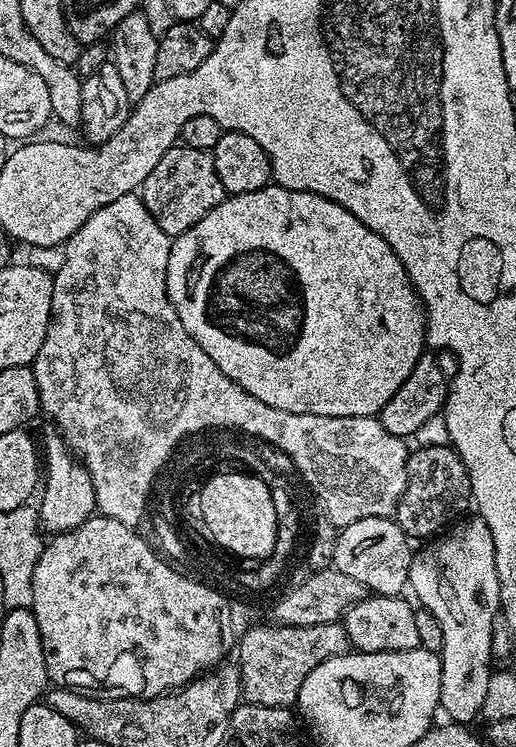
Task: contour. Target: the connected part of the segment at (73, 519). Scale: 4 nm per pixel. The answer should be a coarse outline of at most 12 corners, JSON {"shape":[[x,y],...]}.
{"shape":[[55,427],[42,436],[40,527],[68,532],[96,512],[94,482]]}

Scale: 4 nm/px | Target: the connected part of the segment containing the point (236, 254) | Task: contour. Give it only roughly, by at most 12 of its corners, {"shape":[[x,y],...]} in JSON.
{"shape":[[269,186],[172,240],[258,402],[376,416],[426,352],[398,254]]}

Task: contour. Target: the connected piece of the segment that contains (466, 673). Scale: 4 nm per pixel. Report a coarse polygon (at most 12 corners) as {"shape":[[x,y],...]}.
{"shape":[[490,526],[413,555],[408,588],[444,649],[439,711],[483,710],[500,612]]}

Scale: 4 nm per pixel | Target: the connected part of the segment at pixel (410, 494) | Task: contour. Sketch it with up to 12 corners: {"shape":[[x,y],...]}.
{"shape":[[455,448],[409,451],[394,513],[427,541],[472,507],[470,474]]}

